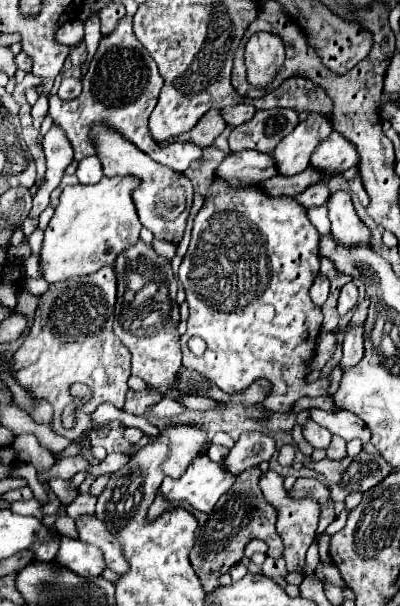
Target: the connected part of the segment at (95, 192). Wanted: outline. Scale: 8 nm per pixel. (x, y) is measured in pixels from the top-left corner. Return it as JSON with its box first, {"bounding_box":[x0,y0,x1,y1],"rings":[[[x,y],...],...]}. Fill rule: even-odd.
{"bounding_box":[39,176,143,284],"rings":[[[115,176],[115,178],[101,178],[97,184],[89,184],[89,186],[83,186],[83,184],[67,186],[61,192],[61,202],[55,208],[55,214],[53,214],[49,226],[45,228],[45,238],[43,238],[43,246],[39,252],[39,266],[41,266],[43,280],[53,284],[53,282],[67,280],[71,276],[93,274],[103,266],[111,266],[115,262],[117,254],[121,254],[127,246],[131,246],[139,240],[139,232],[143,226],[137,218],[137,210],[131,200],[131,192],[137,184],[139,184],[139,180],[135,180],[135,178]]]}

